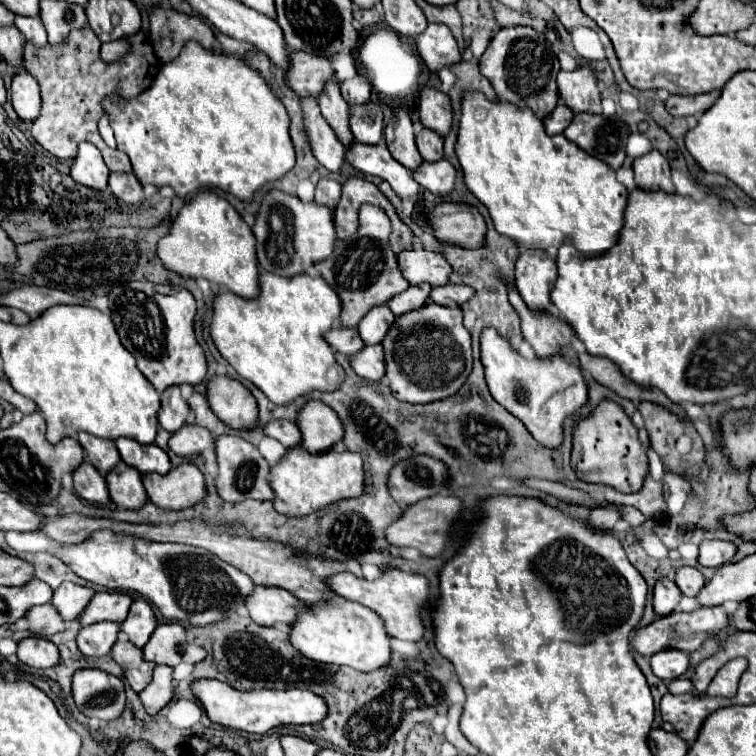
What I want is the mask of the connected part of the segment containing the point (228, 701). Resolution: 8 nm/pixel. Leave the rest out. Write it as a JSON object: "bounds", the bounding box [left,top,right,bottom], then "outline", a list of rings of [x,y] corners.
{"bounds":[191,678,327,734],"outline":[[[195,678],[191,682],[191,694],[203,704],[211,722],[233,730],[245,730],[253,734],[265,734],[279,724],[317,724],[327,718],[327,702],[309,690],[253,690],[241,692],[215,678]]]}

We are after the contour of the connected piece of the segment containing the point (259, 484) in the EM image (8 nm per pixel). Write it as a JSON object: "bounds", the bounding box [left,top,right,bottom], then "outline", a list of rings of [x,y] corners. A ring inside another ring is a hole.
{"bounds":[215,436,273,502],"outline":[[[219,436],[215,440],[215,452],[217,452],[217,464],[219,464],[217,490],[223,500],[243,502],[247,498],[257,498],[257,500],[273,498],[273,488],[269,484],[271,468],[253,444],[249,444],[243,438],[237,438],[237,436]]]}

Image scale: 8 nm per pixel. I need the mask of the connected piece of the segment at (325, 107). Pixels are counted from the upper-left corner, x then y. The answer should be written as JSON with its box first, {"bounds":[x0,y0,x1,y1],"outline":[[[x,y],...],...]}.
{"bounds":[319,80,355,148],"outline":[[[335,80],[327,82],[327,88],[325,88],[323,94],[319,96],[319,106],[321,106],[323,118],[325,118],[327,124],[337,132],[337,138],[341,140],[341,144],[343,144],[345,148],[349,148],[355,140],[353,140],[351,130],[349,130],[349,118],[347,118],[349,106],[347,106],[347,102],[341,98],[339,82],[335,82]]]}

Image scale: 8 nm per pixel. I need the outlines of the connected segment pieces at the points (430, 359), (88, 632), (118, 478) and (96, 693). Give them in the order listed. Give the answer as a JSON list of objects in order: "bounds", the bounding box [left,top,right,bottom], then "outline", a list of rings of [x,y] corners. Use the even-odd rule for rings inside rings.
[{"bounds":[359,302,471,404],"outline":[[[429,302],[427,306],[395,320],[395,314],[387,306],[377,306],[361,320],[359,336],[365,344],[383,342],[381,346],[385,348],[387,362],[385,376],[395,398],[403,402],[429,404],[445,400],[447,396],[453,396],[471,374],[471,334],[463,326],[461,308],[445,308]]]},{"bounds":[77,622,119,656],"outline":[[[97,622],[79,630],[77,646],[85,656],[105,656],[115,644],[119,634],[119,624],[115,622]]]},{"bounds":[105,462,147,510],"outline":[[[121,462],[105,476],[105,480],[109,486],[109,496],[119,508],[139,510],[143,504],[147,504],[143,478],[135,468]]]},{"bounds":[73,668,125,720],"outline":[[[85,668],[73,676],[73,698],[87,718],[115,720],[125,708],[125,686],[117,676]]]}]

